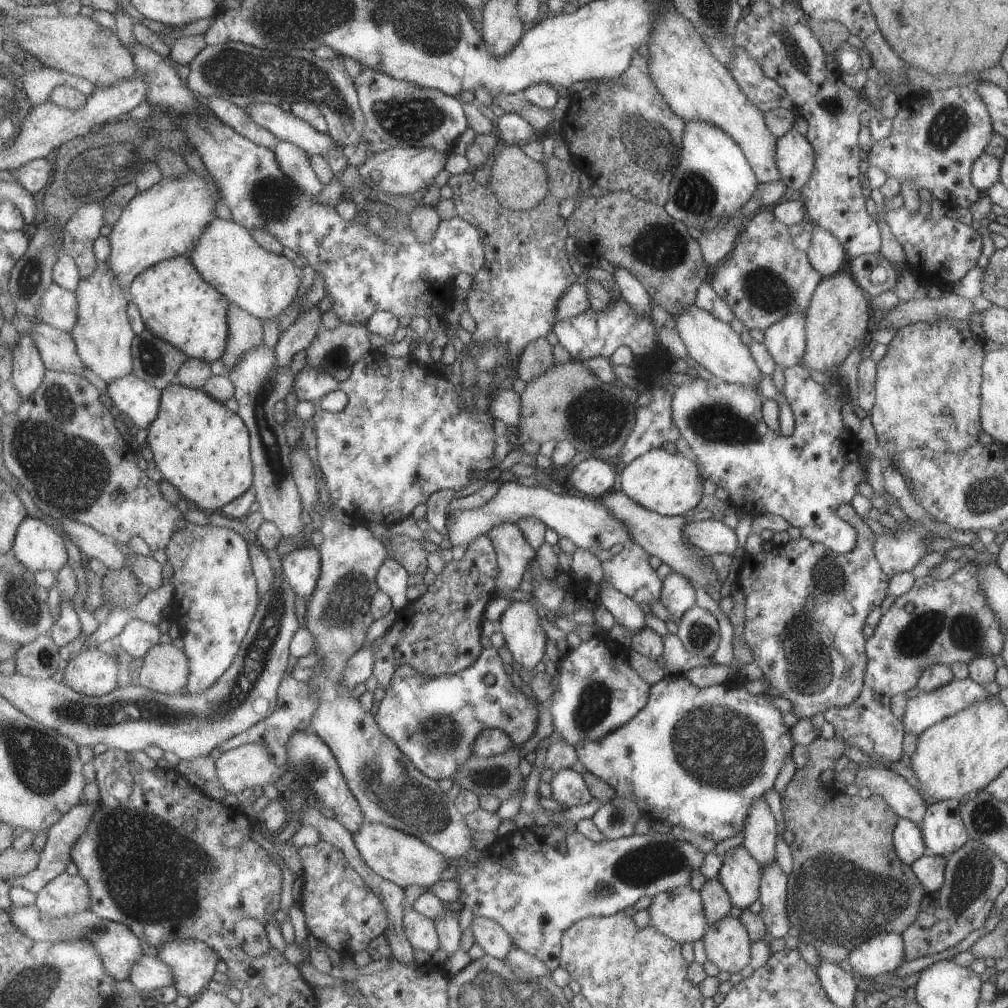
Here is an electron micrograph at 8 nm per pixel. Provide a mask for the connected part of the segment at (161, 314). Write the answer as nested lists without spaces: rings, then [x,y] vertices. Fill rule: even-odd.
[[[182,255],[143,272],[133,282],[131,301],[137,304],[147,329],[187,354],[205,362],[223,359],[228,348],[228,322],[231,302],[195,268],[193,260]]]

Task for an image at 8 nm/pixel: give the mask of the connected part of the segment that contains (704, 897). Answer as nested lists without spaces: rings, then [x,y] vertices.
[[[711,878],[707,882],[703,882],[701,890],[698,894],[702,903],[703,914],[708,924],[715,924],[721,918],[729,916],[732,905],[729,896],[718,882],[718,878]]]

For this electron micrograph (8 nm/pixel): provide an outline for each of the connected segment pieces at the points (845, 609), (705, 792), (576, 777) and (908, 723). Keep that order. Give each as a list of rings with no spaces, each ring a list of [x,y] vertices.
[[[843,504],[843,521],[847,522],[853,530],[855,530],[855,544],[852,550],[845,553],[835,553],[823,547],[820,543],[815,543],[807,540],[807,538],[797,538],[797,540],[790,540],[786,544],[774,545],[769,552],[757,552],[753,554],[753,557],[745,554],[738,566],[735,582],[741,588],[743,592],[743,598],[745,598],[745,610],[743,618],[743,638],[744,641],[753,654],[753,663],[755,663],[763,673],[763,677],[770,686],[775,688],[782,698],[785,698],[791,702],[793,706],[792,713],[795,718],[809,718],[811,719],[815,714],[821,714],[825,712],[827,708],[841,708],[841,706],[849,706],[855,696],[861,692],[864,671],[866,668],[866,656],[864,650],[864,640],[862,628],[865,623],[865,618],[873,609],[879,607],[881,602],[887,595],[887,580],[888,577],[883,573],[883,570],[879,567],[877,560],[875,560],[873,551],[873,538],[874,534],[867,527],[867,524],[863,522],[850,506],[850,504]]]
[[[665,676],[662,680],[659,680],[659,682],[655,682],[655,684],[649,686],[646,706],[643,706],[643,709],[639,710],[639,713],[635,714],[634,718],[631,718],[631,720],[623,724],[623,726],[619,726],[619,729],[611,731],[609,734],[603,736],[603,738],[599,738],[599,740],[585,740],[577,744],[577,746],[574,746],[575,753],[581,766],[583,766],[587,772],[603,780],[603,782],[613,788],[619,796],[625,796],[625,798],[629,796],[629,798],[633,798],[633,802],[635,802],[635,806],[639,808],[642,817],[650,821],[670,822],[672,827],[683,826],[683,828],[693,830],[693,832],[697,832],[697,834],[711,836],[711,840],[715,840],[717,844],[727,838],[735,836],[739,830],[744,829],[747,810],[749,804],[753,802],[753,798],[763,796],[768,789],[773,788],[780,767],[784,764],[785,760],[793,758],[792,750],[795,744],[791,742],[791,738],[789,738],[789,728],[783,724],[781,718],[782,713],[772,704],[771,697],[772,696],[768,696],[766,693],[757,694],[755,696],[749,694],[743,681],[739,683],[737,681],[730,681],[724,684],[698,688],[691,684],[685,676]]]
[[[565,769],[557,772],[550,785],[551,798],[567,808],[587,804],[592,799],[581,774],[577,774],[575,770]]]
[[[969,678],[963,680],[954,679],[949,684],[945,684],[941,688],[935,688],[931,692],[921,692],[916,687],[911,688],[911,690],[905,693],[905,714],[903,714],[901,719],[903,726],[905,726],[904,732],[913,732],[913,734],[919,735],[925,728],[940,722],[943,718],[953,716],[956,712],[961,712],[967,706],[971,706],[973,702],[985,700],[989,696],[991,694],[982,685],[972,682]]]

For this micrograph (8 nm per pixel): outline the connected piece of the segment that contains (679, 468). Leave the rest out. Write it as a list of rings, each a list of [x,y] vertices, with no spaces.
[[[653,449],[626,464],[621,471],[621,492],[653,513],[673,517],[693,509],[701,500],[703,494],[703,478],[697,471],[697,466],[680,453],[671,454],[665,450]]]

